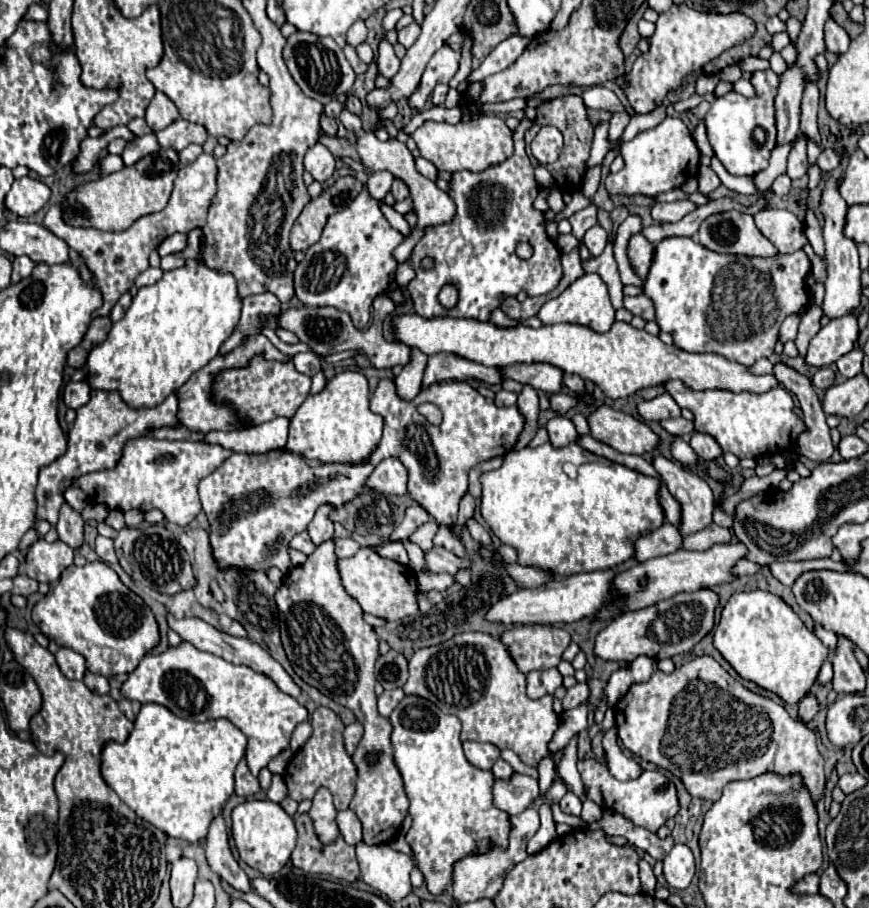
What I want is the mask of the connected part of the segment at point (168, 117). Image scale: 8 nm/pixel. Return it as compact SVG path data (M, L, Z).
M156 91L154 99L150 101L148 109L146 109L146 123L152 131L160 131L164 127L168 127L170 123L174 123L178 119L178 107L174 107L174 101L168 95L162 95L160 91Z

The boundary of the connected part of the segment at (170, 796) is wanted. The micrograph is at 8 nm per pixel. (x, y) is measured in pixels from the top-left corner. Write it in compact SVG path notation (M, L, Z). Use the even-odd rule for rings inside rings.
M144 703L128 739L124 743L106 741L102 749L102 777L140 819L170 837L196 843L206 837L210 821L222 811L222 805L234 793L234 771L244 755L244 749L246 737L226 719L194 723L180 719L158 703Z

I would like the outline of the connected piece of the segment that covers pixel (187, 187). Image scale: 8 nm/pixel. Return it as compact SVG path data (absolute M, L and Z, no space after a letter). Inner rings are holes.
M202 153L196 161L182 167L174 181L172 197L166 205L166 211L150 213L134 221L122 233L114 231L98 231L92 227L70 227L66 219L62 219L62 203L52 205L44 217L44 227L50 229L54 235L62 237L70 249L76 249L84 263L88 265L96 289L102 293L102 307L94 311L94 315L108 315L120 295L124 295L136 281L136 277L148 269L148 255L162 243L164 237L174 233L188 233L194 227L202 227L206 223L211 199L216 194L216 159L213 155Z

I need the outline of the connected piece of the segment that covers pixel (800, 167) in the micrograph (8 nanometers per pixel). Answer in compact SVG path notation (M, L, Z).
M798 135L794 141L792 141L792 149L790 149L790 155L788 155L788 177L790 179L798 179L806 173L808 169L808 163L806 163L806 135Z

